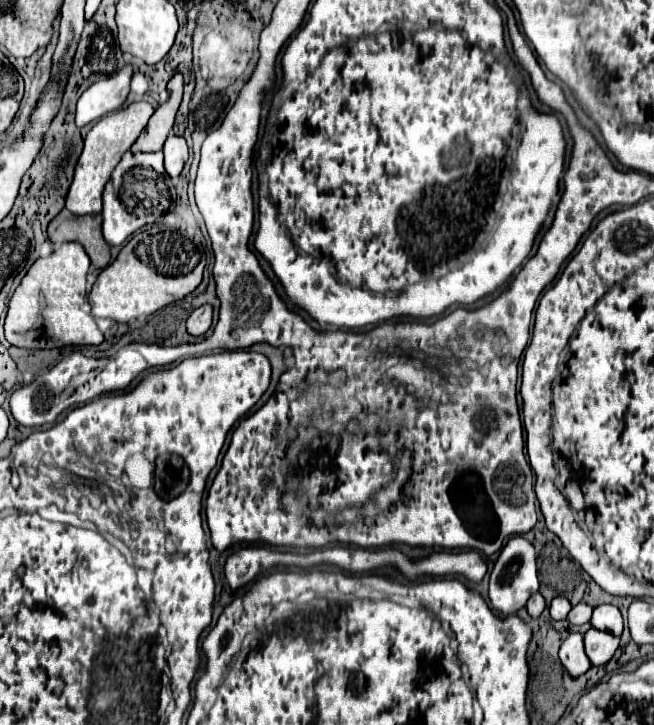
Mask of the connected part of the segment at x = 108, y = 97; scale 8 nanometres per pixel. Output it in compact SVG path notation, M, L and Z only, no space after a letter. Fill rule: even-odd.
M126 65L124 69L92 83L78 99L76 127L82 129L90 121L96 121L116 111L130 93L130 79L132 79L132 67Z

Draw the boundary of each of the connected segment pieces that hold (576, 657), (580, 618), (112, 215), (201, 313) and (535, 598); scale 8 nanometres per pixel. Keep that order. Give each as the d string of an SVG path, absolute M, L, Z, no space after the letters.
M572 633L560 647L560 661L568 669L572 677L584 675L592 663L588 661L588 655L584 651L584 635L582 633Z
M578 603L576 607L572 607L572 611L570 611L570 615L568 615L568 621L576 623L576 625L588 623L590 617L592 617L592 609L594 609L594 607L588 605L588 603Z
M124 153L104 189L102 231L110 245L122 245L126 237L144 225L154 223L170 207L170 177L164 169L162 153Z
M202 305L192 311L192 315L186 321L186 331L194 337L204 335L212 325L212 305Z
M534 593L534 595L528 599L528 603L526 603L526 609L528 609L528 613L530 613L532 617L540 617L540 613L544 611L544 607L546 607L546 601L544 601L544 597L542 597L540 593Z

